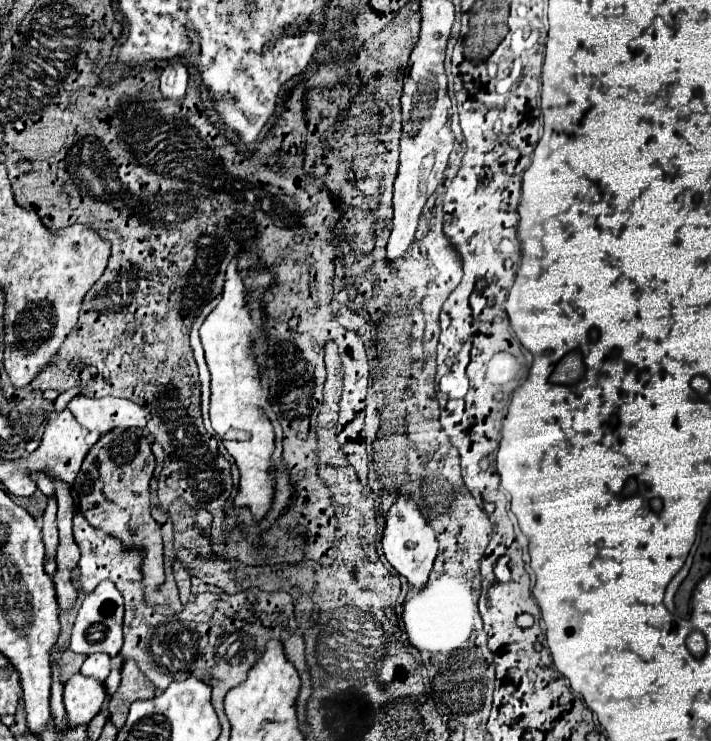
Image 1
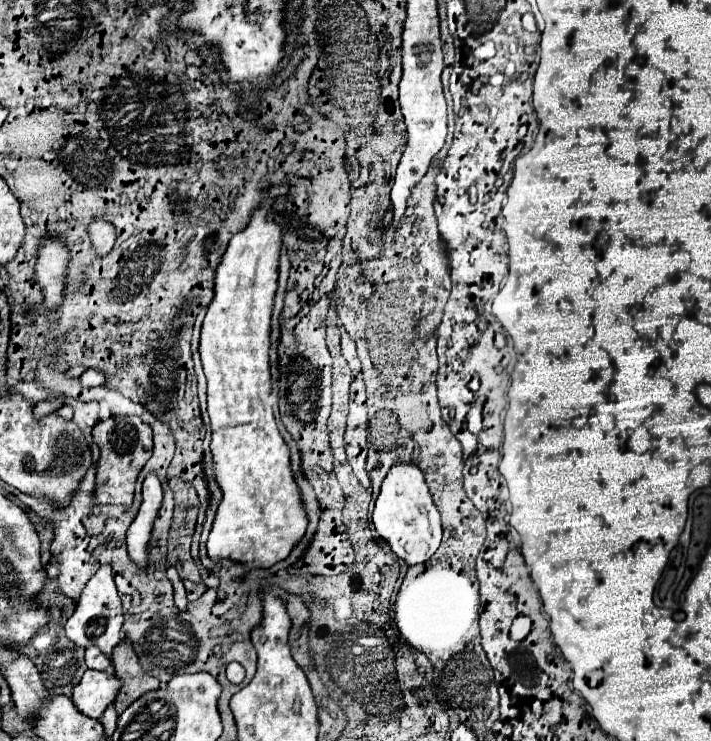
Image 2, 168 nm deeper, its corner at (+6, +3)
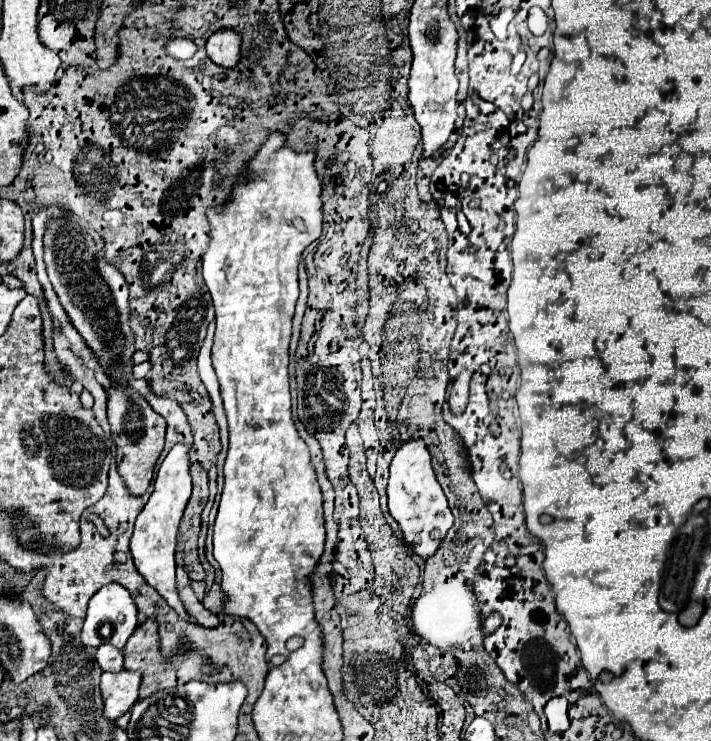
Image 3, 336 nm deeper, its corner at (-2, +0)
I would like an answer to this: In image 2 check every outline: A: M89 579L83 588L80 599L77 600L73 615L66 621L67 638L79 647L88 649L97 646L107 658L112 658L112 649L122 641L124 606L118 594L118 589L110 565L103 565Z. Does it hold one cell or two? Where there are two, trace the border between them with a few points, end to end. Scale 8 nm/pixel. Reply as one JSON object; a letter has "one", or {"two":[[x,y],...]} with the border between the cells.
{"A":"one"}

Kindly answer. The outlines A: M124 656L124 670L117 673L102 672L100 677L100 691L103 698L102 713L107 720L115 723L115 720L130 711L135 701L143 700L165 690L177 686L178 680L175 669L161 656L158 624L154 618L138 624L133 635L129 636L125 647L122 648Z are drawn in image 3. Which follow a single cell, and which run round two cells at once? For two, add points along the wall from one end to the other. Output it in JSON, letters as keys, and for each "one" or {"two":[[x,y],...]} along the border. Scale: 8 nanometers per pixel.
{"A":{"two":[[124,670],[135,670],[141,674],[137,690],[138,698]]}}

